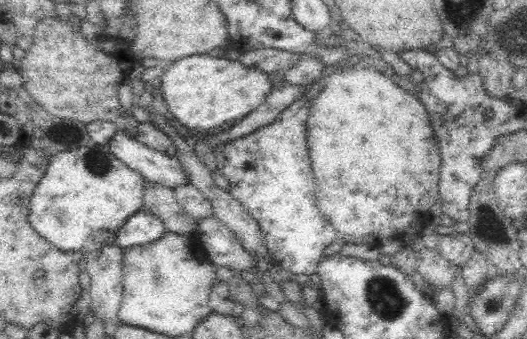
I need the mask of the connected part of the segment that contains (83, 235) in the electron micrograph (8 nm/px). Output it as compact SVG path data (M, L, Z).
M93 141L81 148L62 150L49 159L44 177L30 196L28 218L33 230L37 230L37 234L41 234L45 240L53 242L59 250L88 253L115 244L117 231L132 214L143 209L145 179L111 154L107 144L95 144Z

